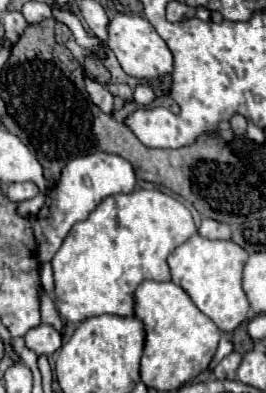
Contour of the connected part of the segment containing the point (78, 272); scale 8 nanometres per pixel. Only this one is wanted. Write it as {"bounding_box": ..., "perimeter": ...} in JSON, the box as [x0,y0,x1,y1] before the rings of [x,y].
{"bounding_box":[52,189,196,323],"perimeter":[[[158,189],[104,199],[86,221],[72,227],[52,259],[54,305],[66,323],[96,315],[134,315],[134,289],[144,279],[170,281],[166,257],[196,233],[190,211]]]}

